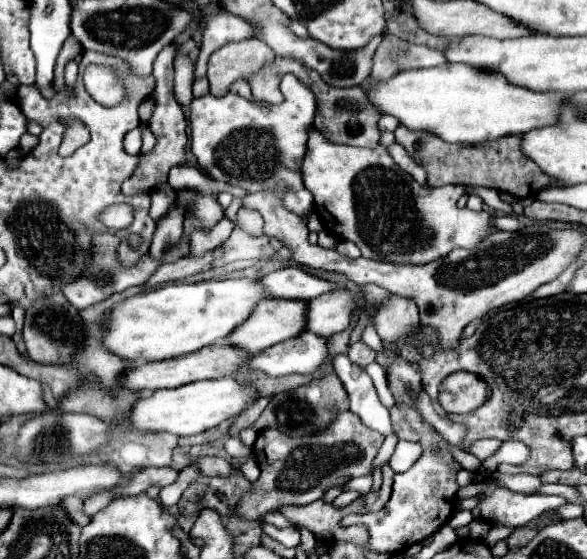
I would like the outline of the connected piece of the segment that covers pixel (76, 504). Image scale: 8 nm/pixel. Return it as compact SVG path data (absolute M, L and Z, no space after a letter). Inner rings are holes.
M77 496L65 498L65 500L63 500L63 506L67 508L67 512L71 514L71 518L73 518L79 526L89 524L91 516L89 516L89 514L85 514L85 510L83 510L83 500L81 500L81 498L77 498Z

